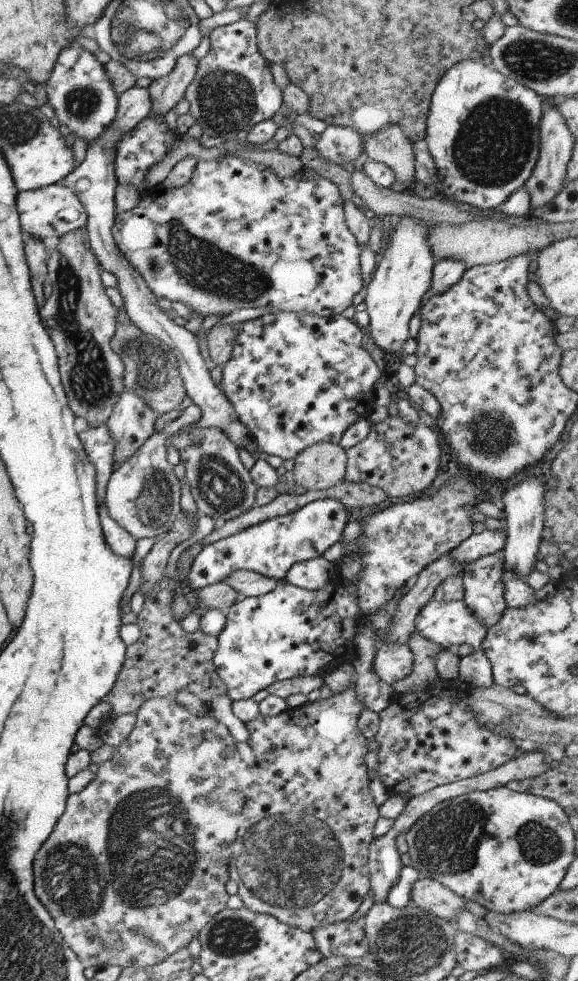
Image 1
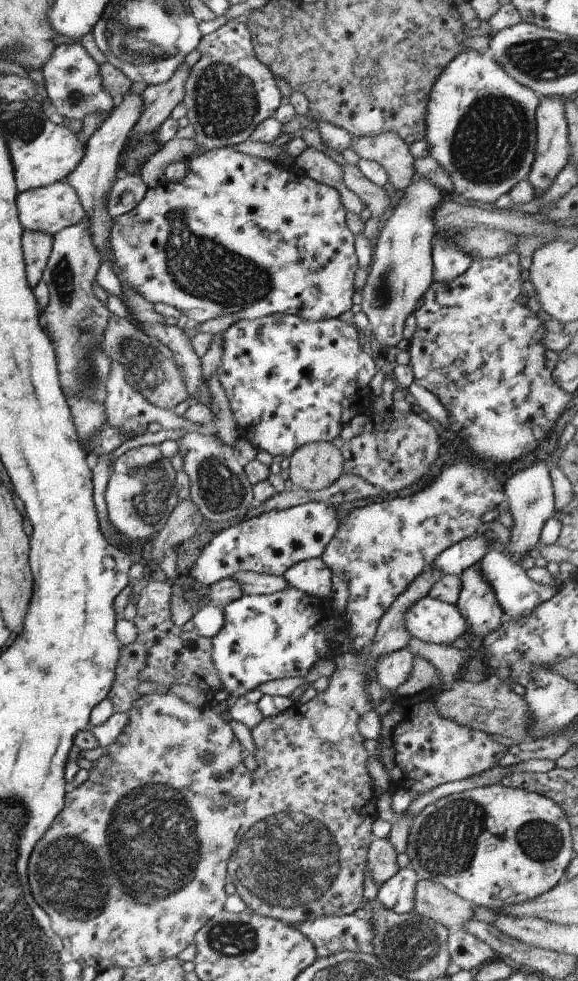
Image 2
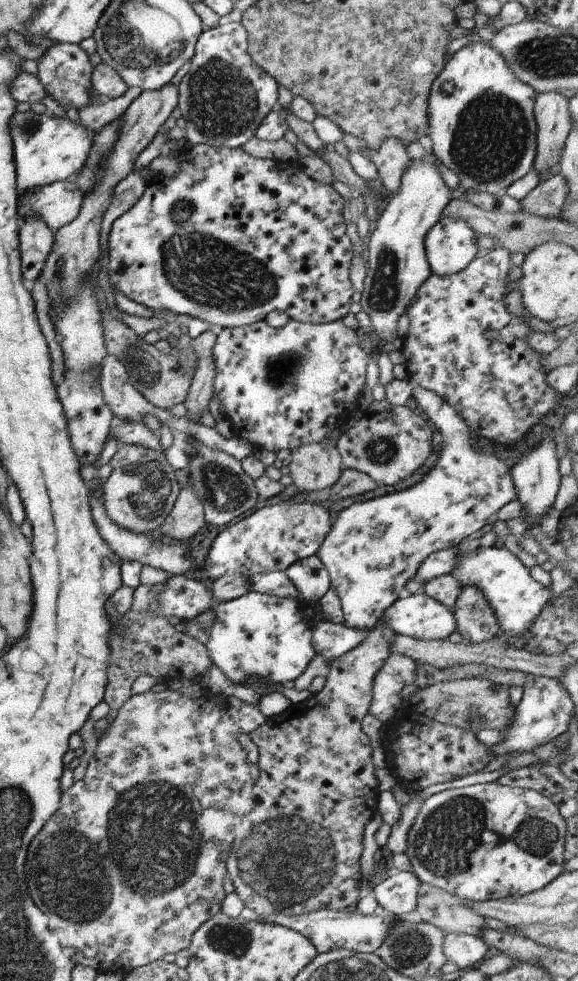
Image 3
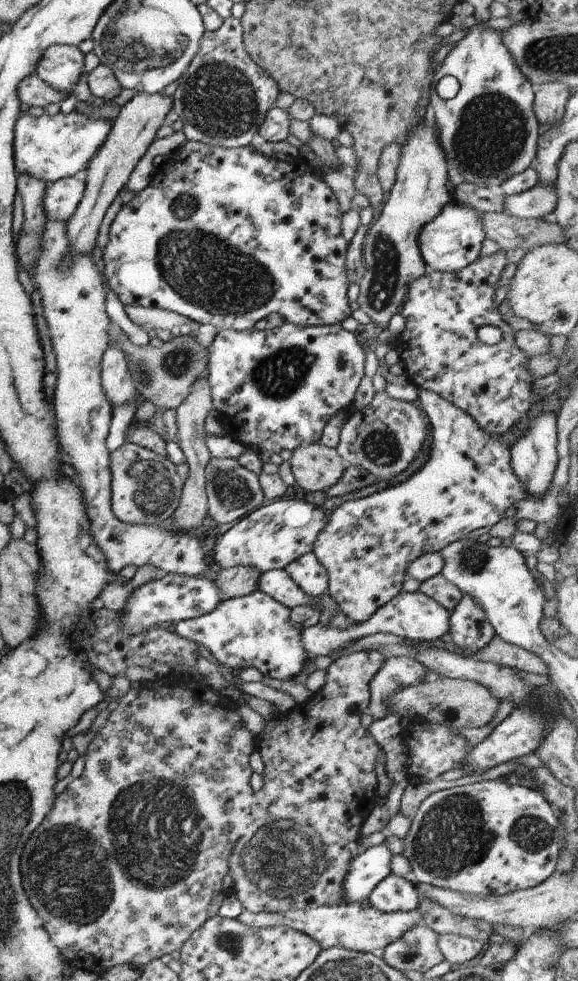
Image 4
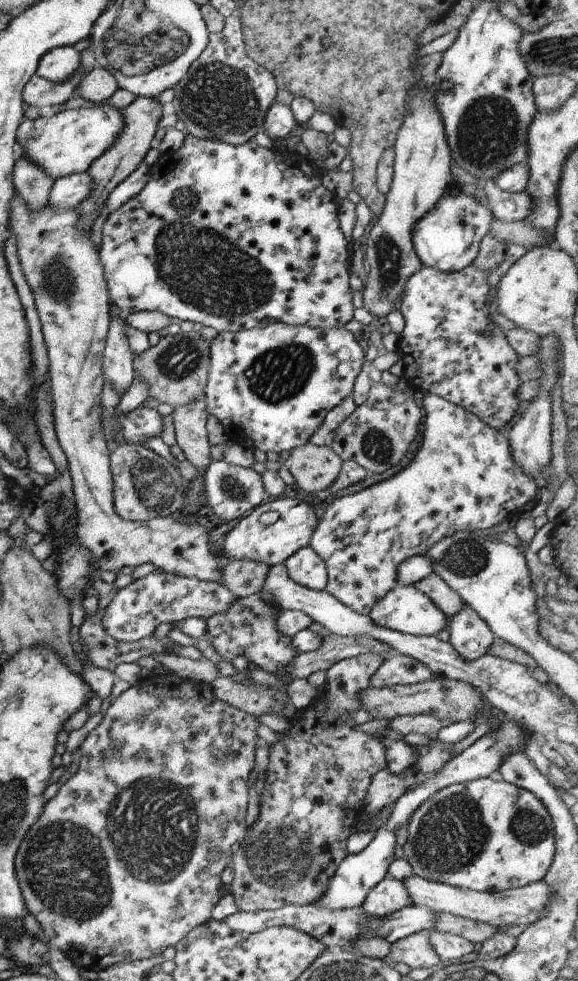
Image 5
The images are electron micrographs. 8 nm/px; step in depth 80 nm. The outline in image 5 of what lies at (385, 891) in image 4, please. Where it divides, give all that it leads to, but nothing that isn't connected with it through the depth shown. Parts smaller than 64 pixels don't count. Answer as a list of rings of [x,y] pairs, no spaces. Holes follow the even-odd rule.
[[[385,876],[367,893],[362,902],[362,909],[368,917],[383,918],[413,905],[410,901],[411,898],[402,880]]]

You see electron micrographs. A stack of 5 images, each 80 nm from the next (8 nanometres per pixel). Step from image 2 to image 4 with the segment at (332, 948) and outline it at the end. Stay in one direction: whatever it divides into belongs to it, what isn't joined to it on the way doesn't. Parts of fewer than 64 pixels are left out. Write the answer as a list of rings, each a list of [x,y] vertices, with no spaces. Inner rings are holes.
[[[352,902],[341,905],[321,905],[311,909],[301,909],[297,906],[286,912],[272,913],[263,911],[259,914],[242,912],[235,920],[248,927],[274,927],[281,925],[289,929],[295,929],[310,936],[321,949],[341,947],[348,951],[361,951],[369,953],[373,948],[383,948],[391,941],[397,940],[408,928],[416,925],[420,917],[419,911],[397,911],[394,913],[381,912],[379,909],[361,908],[362,904]]]

